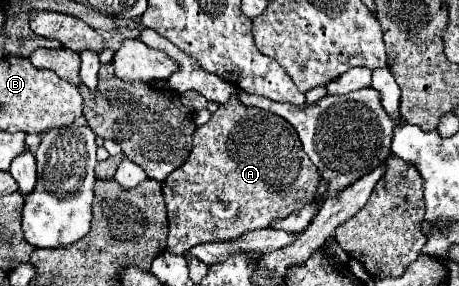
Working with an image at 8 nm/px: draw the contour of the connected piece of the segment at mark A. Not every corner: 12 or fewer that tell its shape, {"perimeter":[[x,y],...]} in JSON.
{"perimeter":[[238,96],[162,182],[168,250],[312,202],[290,122]]}

